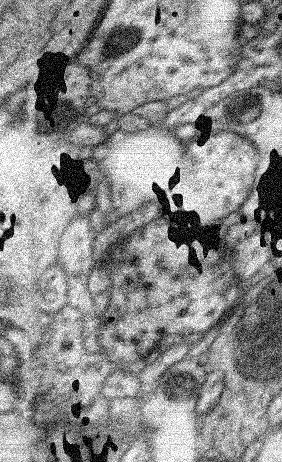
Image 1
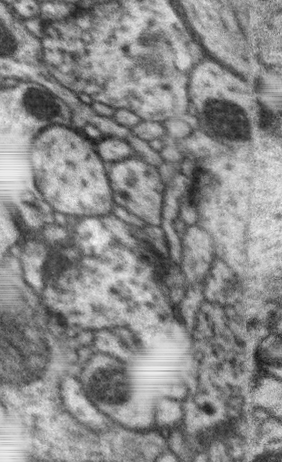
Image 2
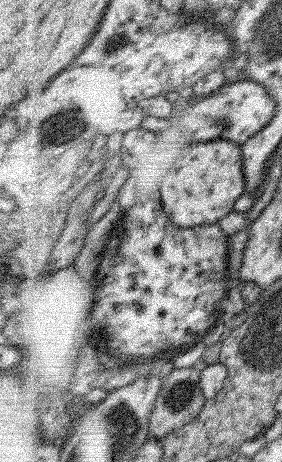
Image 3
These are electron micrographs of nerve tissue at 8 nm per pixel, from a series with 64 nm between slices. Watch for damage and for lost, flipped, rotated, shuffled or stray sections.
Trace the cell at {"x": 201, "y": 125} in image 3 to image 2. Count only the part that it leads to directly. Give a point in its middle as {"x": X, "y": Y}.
{"x": 14, "y": 117}

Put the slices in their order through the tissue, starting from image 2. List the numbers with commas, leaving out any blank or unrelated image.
2, 1, 3

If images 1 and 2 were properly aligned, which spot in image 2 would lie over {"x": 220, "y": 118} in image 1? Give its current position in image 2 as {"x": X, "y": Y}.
{"x": 65, "y": 117}

